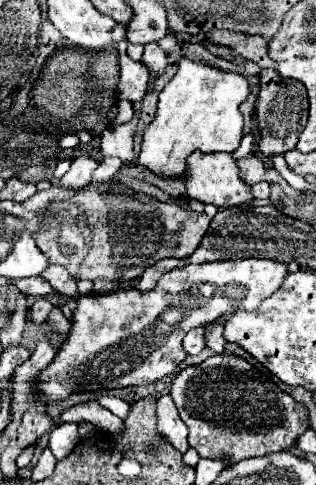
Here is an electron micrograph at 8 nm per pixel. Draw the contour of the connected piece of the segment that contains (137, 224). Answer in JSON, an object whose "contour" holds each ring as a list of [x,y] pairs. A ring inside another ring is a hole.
{"contour":[[[110,180],[106,184],[88,184],[72,200],[52,202],[48,206],[48,210],[54,214],[58,214],[58,208],[70,208],[70,212],[82,212],[82,208],[86,208],[86,212],[90,212],[90,216],[102,216],[100,222],[96,222],[92,226],[76,228],[74,224],[58,224],[58,226],[50,226],[50,228],[38,232],[38,236],[34,236],[40,252],[48,258],[50,264],[64,266],[70,272],[70,276],[76,280],[92,280],[92,282],[94,280],[128,282],[128,280],[140,278],[148,266],[160,262],[164,258],[186,260],[198,248],[200,240],[204,238],[204,234],[210,226],[210,218],[206,214],[182,210],[180,206],[174,206],[174,204],[162,204],[156,198],[150,198],[142,192],[134,192],[128,186],[118,184],[114,180]]]}

